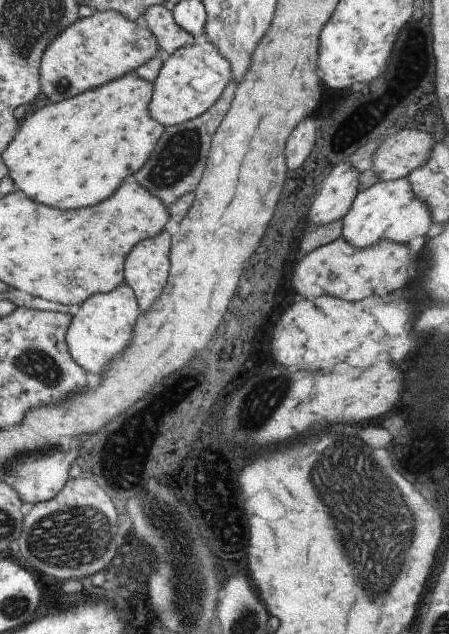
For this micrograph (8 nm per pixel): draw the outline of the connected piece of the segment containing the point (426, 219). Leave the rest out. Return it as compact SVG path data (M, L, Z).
M407 177L397 181L375 181L371 187L361 189L341 221L341 237L359 249L371 247L381 239L405 245L415 237L425 237L427 227L433 223L429 205L413 193L413 185Z

